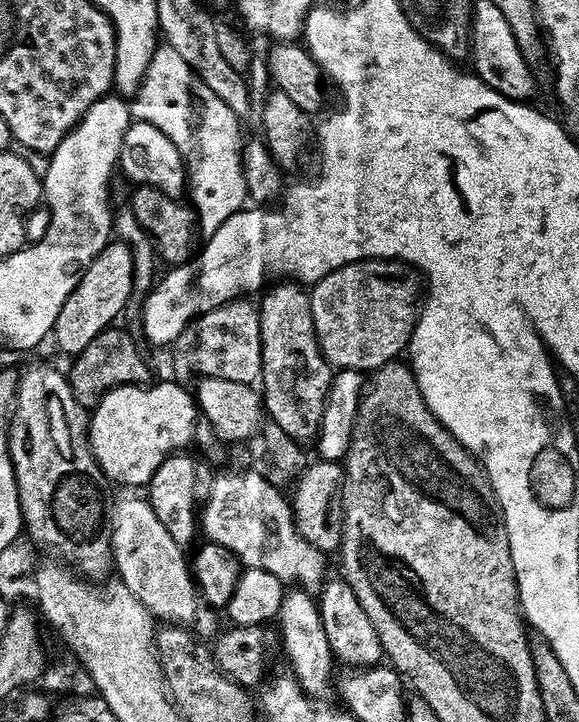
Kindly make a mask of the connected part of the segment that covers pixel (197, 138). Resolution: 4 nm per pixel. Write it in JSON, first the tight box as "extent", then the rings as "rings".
{"extent":[129,42,247,237],"rings":[[[165,42],[159,43],[146,65],[143,82],[129,103],[129,115],[162,130],[181,152],[187,166],[188,192],[195,210],[198,230],[210,237],[218,227],[241,211],[247,203],[242,172],[242,127],[230,106],[223,102],[197,75],[188,62]]]}

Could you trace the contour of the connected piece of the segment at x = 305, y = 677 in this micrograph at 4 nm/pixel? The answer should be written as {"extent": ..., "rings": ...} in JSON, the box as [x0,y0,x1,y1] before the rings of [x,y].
{"extent":[278,591,336,700],"rings":[[[285,591],[284,601],[280,607],[278,623],[280,623],[280,636],[284,639],[284,648],[293,660],[291,673],[300,689],[309,699],[328,700],[336,694],[336,680],[332,674],[336,666],[332,655],[332,648],[326,638],[326,630],[322,626],[320,605],[307,591]]]}

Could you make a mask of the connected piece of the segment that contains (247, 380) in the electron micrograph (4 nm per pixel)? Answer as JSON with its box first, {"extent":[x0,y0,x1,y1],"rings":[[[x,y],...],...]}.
{"extent":[174,298,260,385],"rings":[[[236,298],[221,307],[213,308],[197,316],[195,321],[189,324],[187,328],[185,328],[182,335],[179,336],[178,339],[174,341],[175,348],[177,347],[176,356],[178,359],[180,359],[180,368],[182,371],[197,372],[196,376],[200,378],[206,376],[213,376],[214,378],[229,379],[230,382],[240,382],[249,385],[253,383],[254,378],[257,379],[257,377],[260,376],[260,313],[255,303],[247,304],[247,302],[244,300],[247,299]]]}

